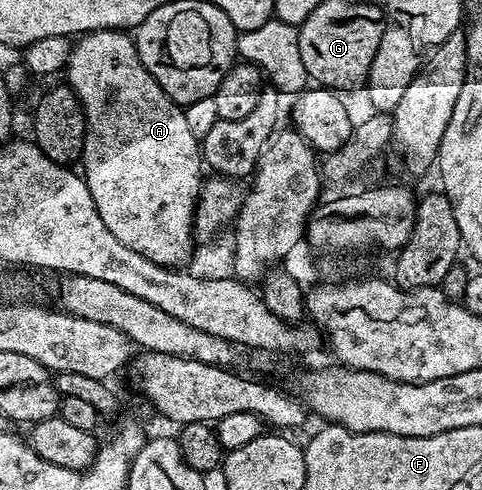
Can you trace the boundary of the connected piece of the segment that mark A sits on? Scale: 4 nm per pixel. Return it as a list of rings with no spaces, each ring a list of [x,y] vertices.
[[[92,30],[90,34],[80,35],[72,43],[69,62],[65,65],[63,74],[64,77],[69,77],[66,78],[67,85],[72,88],[75,96],[81,102],[82,108],[85,109],[85,147],[79,162],[80,165],[85,165],[83,177],[91,192],[91,200],[95,200],[95,208],[99,208],[99,216],[103,216],[103,224],[107,224],[107,232],[111,232],[111,236],[115,236],[115,240],[119,240],[119,244],[127,244],[127,248],[131,248],[131,252],[135,252],[139,256],[147,256],[147,260],[151,260],[157,266],[184,267],[193,257],[195,251],[193,215],[197,212],[197,199],[201,197],[203,185],[201,147],[199,139],[191,136],[191,128],[187,125],[184,109],[169,99],[167,92],[163,92],[163,88],[155,80],[155,76],[151,76],[151,72],[147,72],[147,68],[143,68],[143,64],[139,60],[137,43],[124,30]]]

